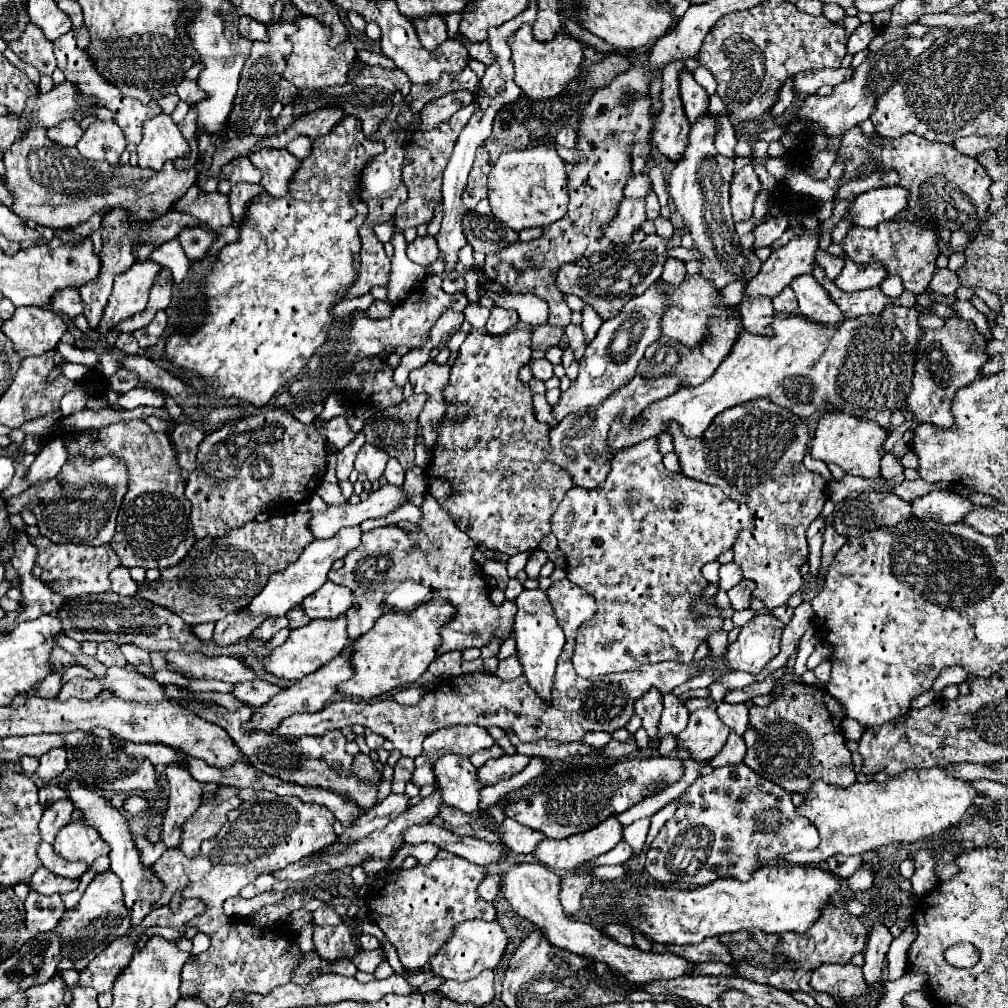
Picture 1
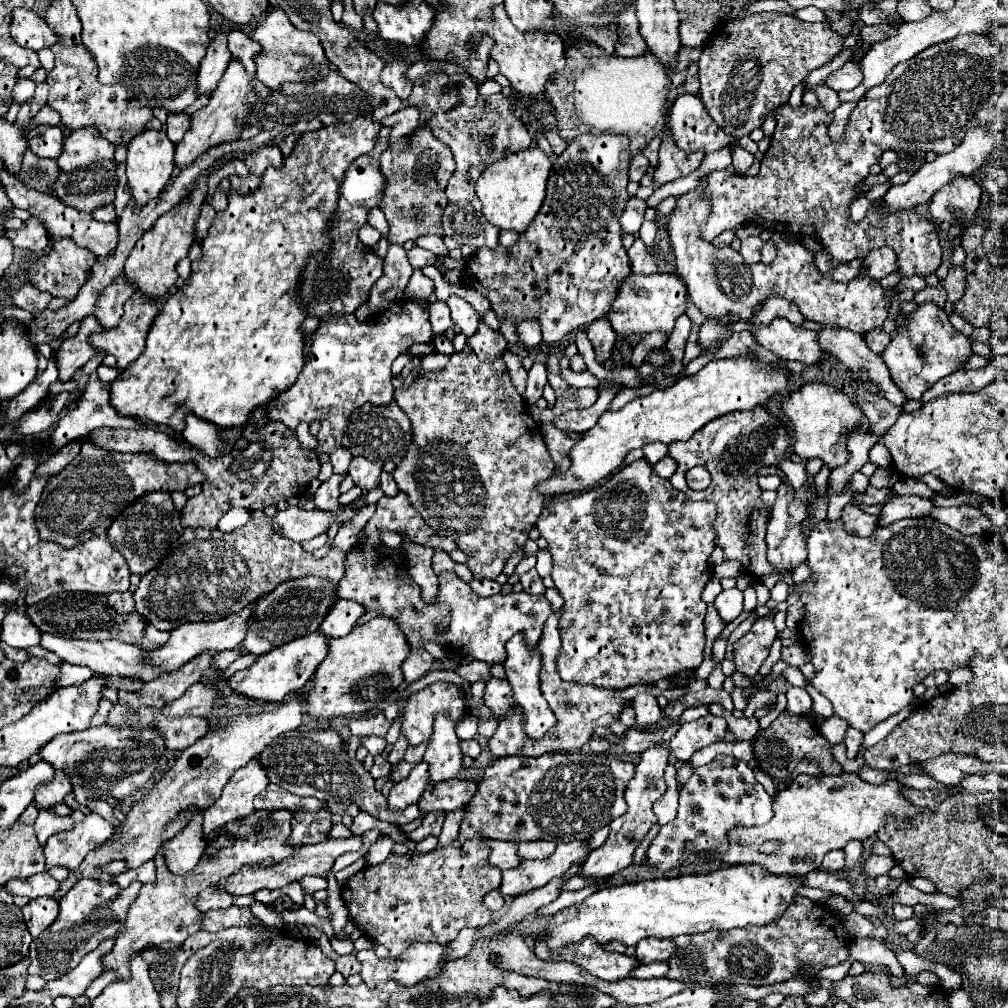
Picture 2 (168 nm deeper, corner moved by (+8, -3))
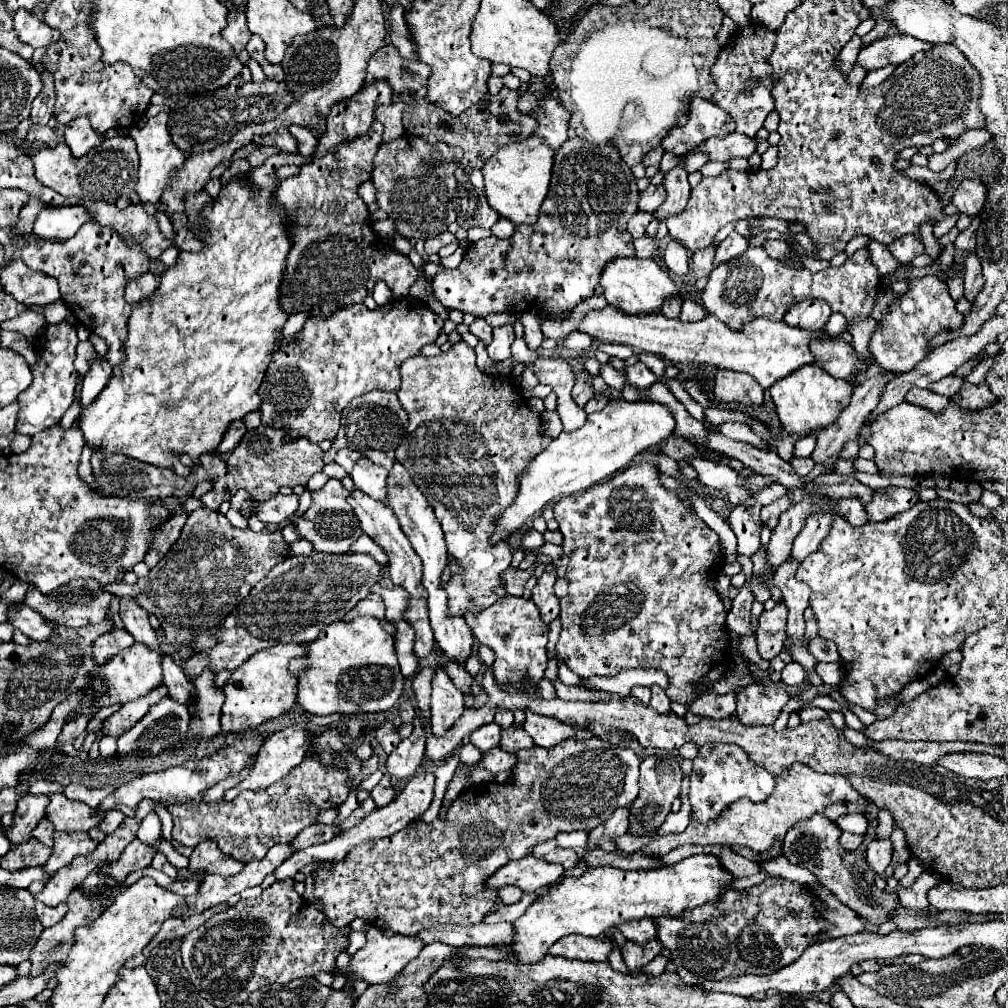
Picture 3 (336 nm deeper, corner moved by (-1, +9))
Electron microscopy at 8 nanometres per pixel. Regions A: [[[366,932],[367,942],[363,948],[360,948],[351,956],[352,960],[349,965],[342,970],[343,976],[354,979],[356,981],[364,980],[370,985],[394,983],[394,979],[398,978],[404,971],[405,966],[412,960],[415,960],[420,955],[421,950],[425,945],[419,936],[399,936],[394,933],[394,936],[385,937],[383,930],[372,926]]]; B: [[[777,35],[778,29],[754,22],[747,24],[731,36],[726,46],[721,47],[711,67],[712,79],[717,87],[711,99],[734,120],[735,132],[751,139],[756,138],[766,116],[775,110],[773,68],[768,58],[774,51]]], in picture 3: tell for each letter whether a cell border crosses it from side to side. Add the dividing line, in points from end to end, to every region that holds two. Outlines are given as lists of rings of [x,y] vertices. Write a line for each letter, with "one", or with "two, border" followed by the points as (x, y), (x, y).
A: one
B: one

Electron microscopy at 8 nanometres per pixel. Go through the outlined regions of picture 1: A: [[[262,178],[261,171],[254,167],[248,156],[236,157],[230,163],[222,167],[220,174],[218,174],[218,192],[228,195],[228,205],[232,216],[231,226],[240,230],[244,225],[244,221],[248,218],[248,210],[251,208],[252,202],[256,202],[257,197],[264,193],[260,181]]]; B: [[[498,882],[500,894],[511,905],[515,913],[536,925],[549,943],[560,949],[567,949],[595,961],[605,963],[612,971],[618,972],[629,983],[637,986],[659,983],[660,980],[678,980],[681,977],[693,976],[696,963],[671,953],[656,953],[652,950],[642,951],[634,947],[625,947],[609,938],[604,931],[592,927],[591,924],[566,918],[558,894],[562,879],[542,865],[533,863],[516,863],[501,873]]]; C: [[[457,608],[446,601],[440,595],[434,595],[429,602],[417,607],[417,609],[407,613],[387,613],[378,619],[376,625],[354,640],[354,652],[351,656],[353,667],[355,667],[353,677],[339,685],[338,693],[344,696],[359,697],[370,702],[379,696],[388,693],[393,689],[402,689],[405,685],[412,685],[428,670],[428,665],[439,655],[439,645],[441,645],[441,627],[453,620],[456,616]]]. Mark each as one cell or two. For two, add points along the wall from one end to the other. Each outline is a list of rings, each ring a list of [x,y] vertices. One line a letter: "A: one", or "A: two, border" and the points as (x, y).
A: two, border (259, 184), (242, 181), (236, 183), (228, 194)
B: one
C: one

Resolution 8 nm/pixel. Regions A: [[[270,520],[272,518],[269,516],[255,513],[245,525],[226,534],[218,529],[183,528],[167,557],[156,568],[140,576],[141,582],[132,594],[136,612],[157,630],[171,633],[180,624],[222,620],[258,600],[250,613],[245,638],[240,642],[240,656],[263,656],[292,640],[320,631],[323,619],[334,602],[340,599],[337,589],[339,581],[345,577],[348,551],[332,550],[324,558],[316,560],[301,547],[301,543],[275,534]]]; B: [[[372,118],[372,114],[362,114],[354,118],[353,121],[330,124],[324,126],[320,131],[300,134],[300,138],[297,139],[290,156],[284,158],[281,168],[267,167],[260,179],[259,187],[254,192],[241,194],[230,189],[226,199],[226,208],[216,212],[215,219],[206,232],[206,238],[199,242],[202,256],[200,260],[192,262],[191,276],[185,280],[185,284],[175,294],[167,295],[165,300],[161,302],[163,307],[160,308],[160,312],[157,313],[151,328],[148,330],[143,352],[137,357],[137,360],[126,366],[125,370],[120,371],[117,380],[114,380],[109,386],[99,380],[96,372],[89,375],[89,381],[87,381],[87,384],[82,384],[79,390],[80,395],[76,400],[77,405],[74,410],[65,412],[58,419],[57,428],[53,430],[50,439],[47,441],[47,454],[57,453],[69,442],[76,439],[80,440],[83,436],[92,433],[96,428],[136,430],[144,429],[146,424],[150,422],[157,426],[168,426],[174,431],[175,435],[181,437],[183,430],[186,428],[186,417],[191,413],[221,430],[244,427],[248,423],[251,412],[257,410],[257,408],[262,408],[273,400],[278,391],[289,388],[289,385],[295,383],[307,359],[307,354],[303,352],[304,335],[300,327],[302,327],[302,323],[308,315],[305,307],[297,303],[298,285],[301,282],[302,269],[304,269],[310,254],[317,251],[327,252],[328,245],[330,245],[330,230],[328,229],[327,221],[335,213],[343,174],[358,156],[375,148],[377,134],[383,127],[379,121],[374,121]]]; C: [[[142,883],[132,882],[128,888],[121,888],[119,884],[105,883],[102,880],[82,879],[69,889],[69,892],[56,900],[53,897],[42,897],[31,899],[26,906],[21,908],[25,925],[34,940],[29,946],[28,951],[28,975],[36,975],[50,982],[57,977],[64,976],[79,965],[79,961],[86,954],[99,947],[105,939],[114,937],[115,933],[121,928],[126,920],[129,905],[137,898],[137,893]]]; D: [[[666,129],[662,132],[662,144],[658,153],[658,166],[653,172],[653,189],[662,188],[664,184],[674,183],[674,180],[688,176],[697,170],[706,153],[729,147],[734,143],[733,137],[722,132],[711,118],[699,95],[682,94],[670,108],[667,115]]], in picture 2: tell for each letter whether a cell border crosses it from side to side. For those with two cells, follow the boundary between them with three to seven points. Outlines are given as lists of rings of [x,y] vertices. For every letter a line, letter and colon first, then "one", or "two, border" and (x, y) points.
A: two, border (337, 583), (324, 576), (307, 574), (283, 581), (257, 599)
B: two, border (109, 386), (108, 402), (116, 413), (137, 419), (145, 424)
C: two, border (58, 900), (59, 910), (56, 917), (34, 938)
D: two, border (666, 128), (669, 137), (681, 150), (688, 152), (702, 150), (705, 153)

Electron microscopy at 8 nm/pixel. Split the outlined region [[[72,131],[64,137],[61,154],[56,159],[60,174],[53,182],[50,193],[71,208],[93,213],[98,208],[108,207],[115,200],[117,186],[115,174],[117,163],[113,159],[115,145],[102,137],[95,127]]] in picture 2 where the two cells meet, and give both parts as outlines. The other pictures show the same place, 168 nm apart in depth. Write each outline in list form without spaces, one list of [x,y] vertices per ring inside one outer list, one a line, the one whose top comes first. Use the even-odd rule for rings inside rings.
[[[95,127],[72,131],[64,137],[61,154],[56,159],[60,171],[73,172],[96,161],[114,158],[115,145],[102,137]]]
[[[105,159],[73,172],[60,171],[50,193],[71,208],[93,213],[98,208],[108,207],[115,200],[115,170],[117,163],[114,159]]]

